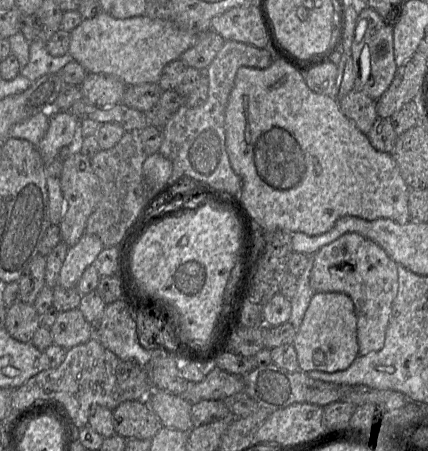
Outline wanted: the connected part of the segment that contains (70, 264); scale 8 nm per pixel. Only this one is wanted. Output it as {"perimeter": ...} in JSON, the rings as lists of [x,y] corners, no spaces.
{"perimeter":[[[85,233],[74,246],[68,249],[59,274],[59,286],[76,287],[85,270],[93,265],[104,248],[102,241],[96,235]]]}

